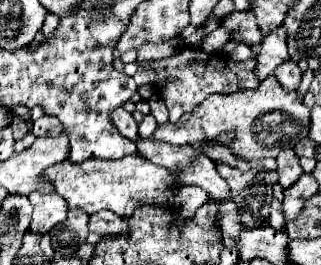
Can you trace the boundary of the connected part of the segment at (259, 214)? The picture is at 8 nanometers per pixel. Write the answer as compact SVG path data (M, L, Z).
M216 163L216 169L230 187L232 201L238 205L240 223L244 225L244 229L266 225L272 187L278 183L276 171L252 169L244 173L224 163Z

